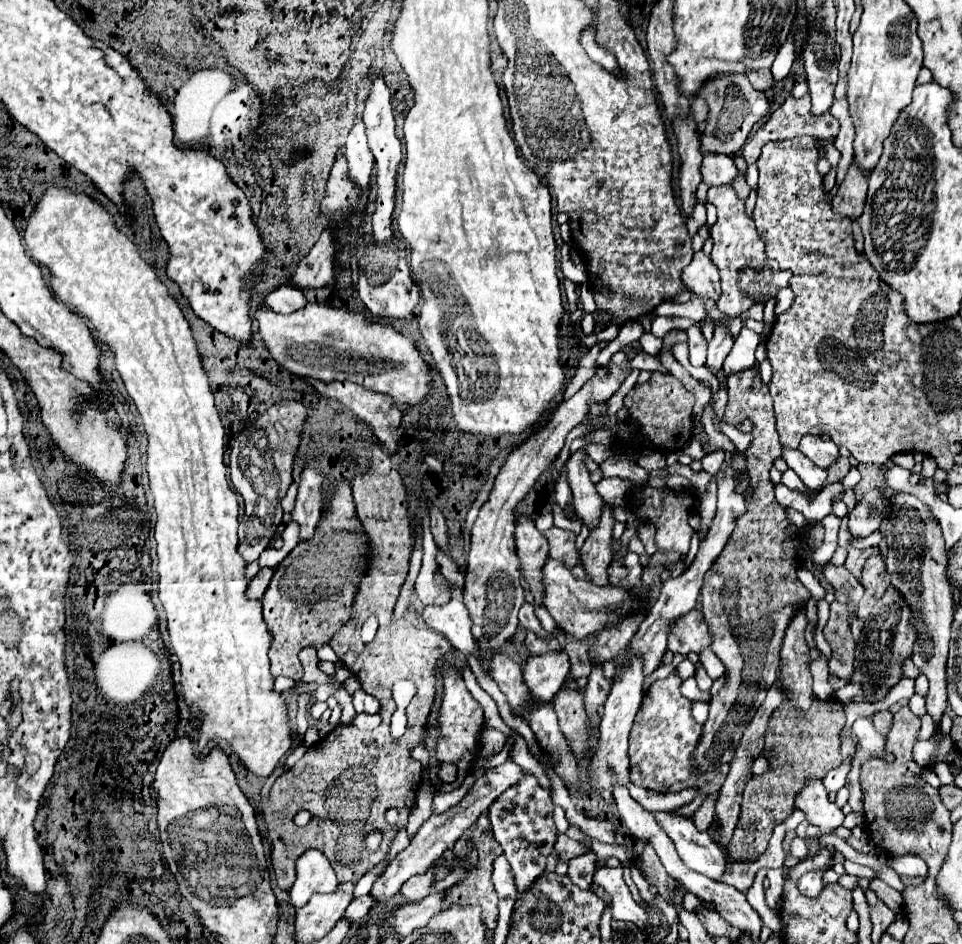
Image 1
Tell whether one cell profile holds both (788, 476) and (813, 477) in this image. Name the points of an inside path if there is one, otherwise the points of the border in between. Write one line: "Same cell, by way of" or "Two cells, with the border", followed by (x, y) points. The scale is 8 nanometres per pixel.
Two cells, with the border (788, 467), (797, 473), (797, 476), (805, 483), (808, 490), (817, 492)

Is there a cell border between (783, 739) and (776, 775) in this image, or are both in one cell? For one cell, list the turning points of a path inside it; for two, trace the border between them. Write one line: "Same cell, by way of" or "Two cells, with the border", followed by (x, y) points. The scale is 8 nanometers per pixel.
Same cell, by way of (783, 757)

